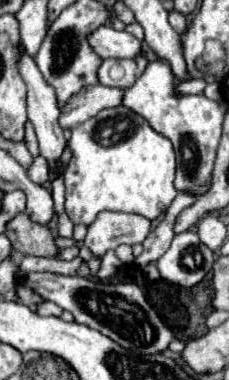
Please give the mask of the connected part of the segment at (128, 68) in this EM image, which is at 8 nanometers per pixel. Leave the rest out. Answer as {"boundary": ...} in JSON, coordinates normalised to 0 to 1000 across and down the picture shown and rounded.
{"boundary":[[[633,142],[572,153],[572,158],[450,158],[441,179],[432,179],[432,216],[450,226],[493,226],[493,232],[528,232],[555,237],[590,221],[590,211],[624,195],[642,174],[642,153]]]}

